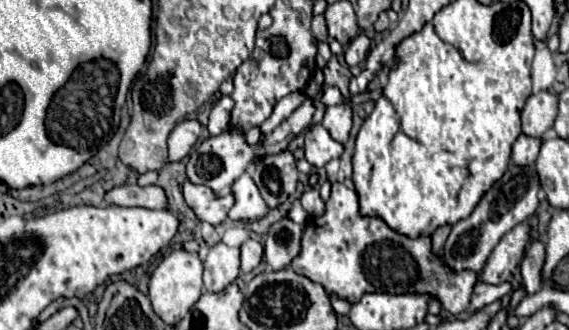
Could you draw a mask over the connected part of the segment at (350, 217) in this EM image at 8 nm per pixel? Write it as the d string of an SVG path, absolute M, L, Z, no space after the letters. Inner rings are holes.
M341 182L333 184L323 216L307 220L301 252L289 266L297 274L319 282L329 296L337 296L349 304L359 302L363 294L427 294L437 298L443 310L451 314L467 310L477 282L475 272L455 272L439 254L431 252L431 236L409 238L393 230L385 220L361 216L359 194Z

